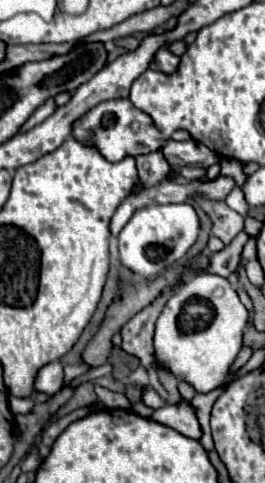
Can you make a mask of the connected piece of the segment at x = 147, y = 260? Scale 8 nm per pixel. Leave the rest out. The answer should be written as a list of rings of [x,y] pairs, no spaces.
[[[150,204],[134,212],[118,234],[118,260],[130,272],[150,278],[178,262],[196,242],[200,230],[198,216],[190,204]]]

